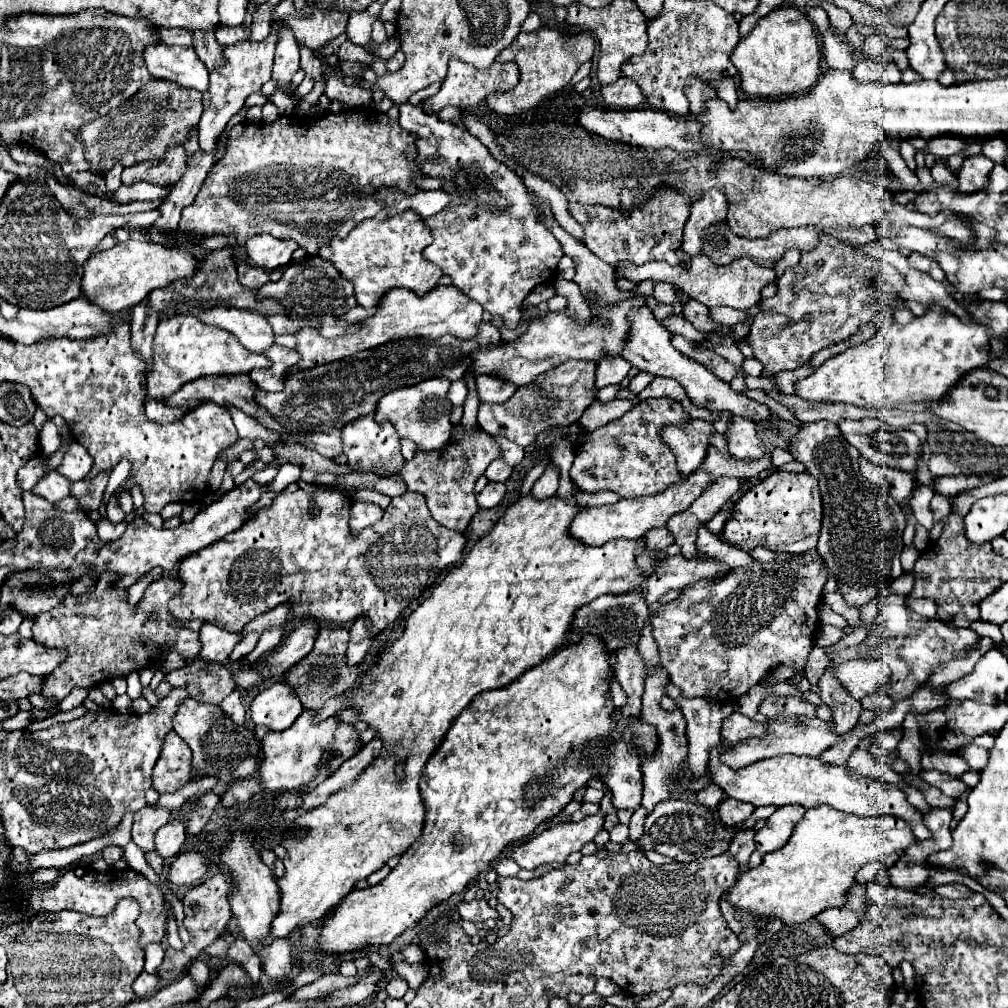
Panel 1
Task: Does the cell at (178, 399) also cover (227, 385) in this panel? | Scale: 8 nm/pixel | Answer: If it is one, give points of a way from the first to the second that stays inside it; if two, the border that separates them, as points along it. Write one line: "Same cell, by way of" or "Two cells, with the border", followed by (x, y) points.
Same cell, by way of (183, 394), (201, 393), (215, 380)

